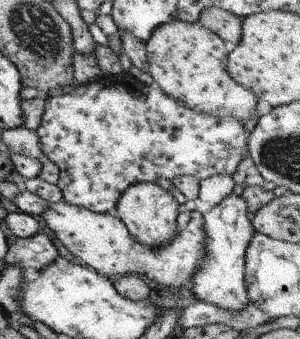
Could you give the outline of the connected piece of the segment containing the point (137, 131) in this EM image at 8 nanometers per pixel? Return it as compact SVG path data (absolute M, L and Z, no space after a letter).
M123 71L121 74L115 76L104 75L103 77L102 80L88 82L88 84L79 84L76 86L73 83L74 88L70 92L44 98L44 112L40 116L40 122L38 122L38 128L36 128L35 132L44 159L50 160L50 163L53 163L58 168L59 174L56 186L65 203L86 208L94 213L113 214L115 204L120 199L122 192L132 184L140 184L142 182L156 184L159 177L172 181L176 176L182 175L192 176L198 182L215 175L231 177L236 171L239 162L244 157L249 156L248 146L246 146L246 140L250 130L249 125L244 125L238 122L238 120L229 118L228 116L222 118L207 116L206 114L192 110L192 108L186 108L182 102L176 102L174 98L169 98L153 83L139 77L137 74L130 75L128 72Z

